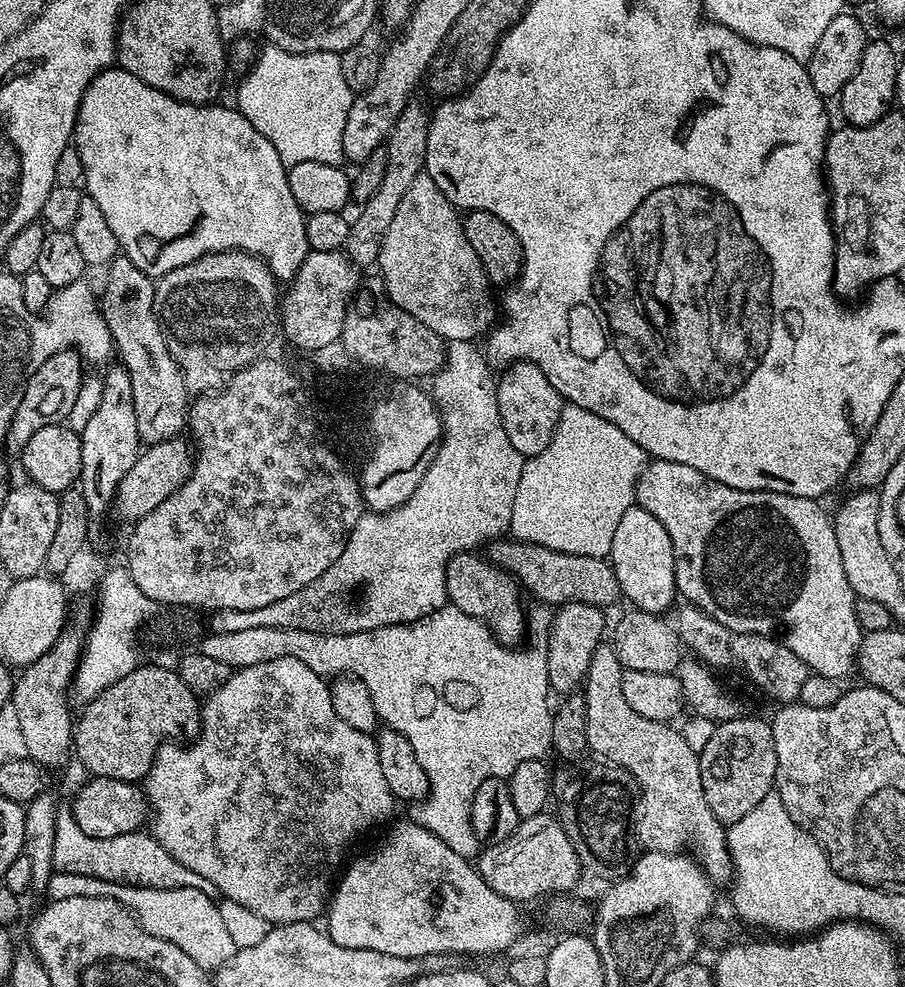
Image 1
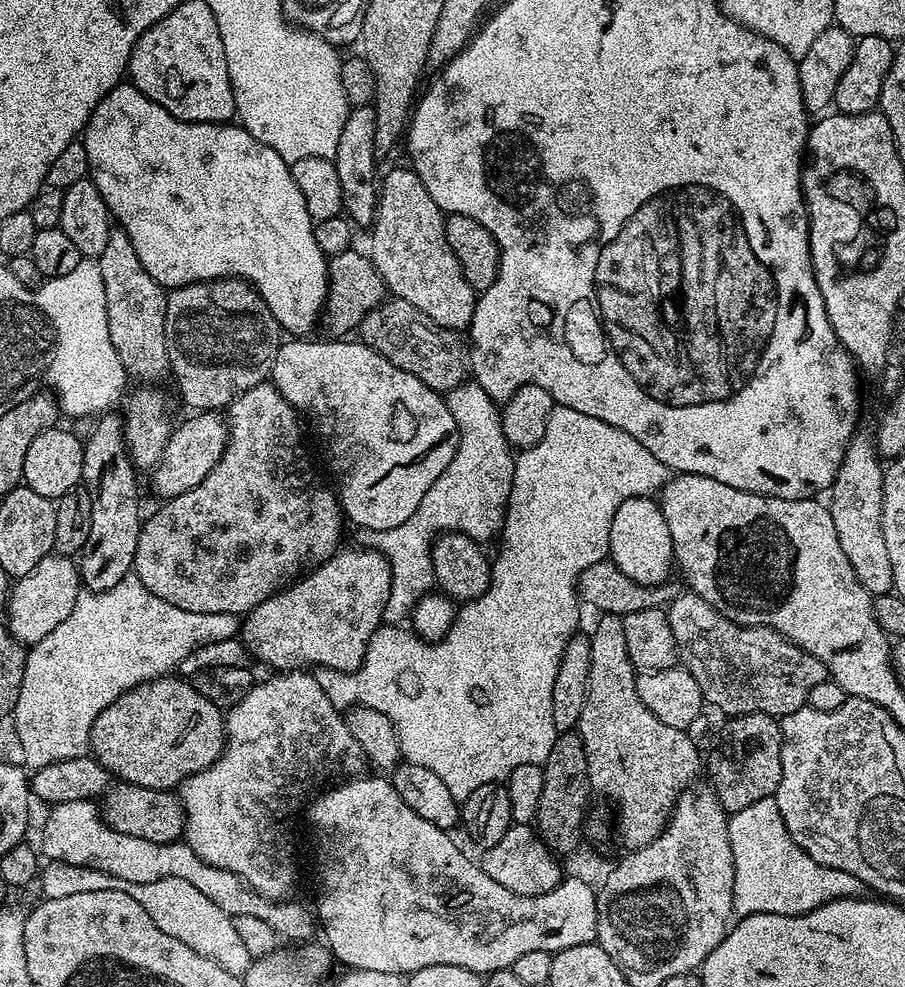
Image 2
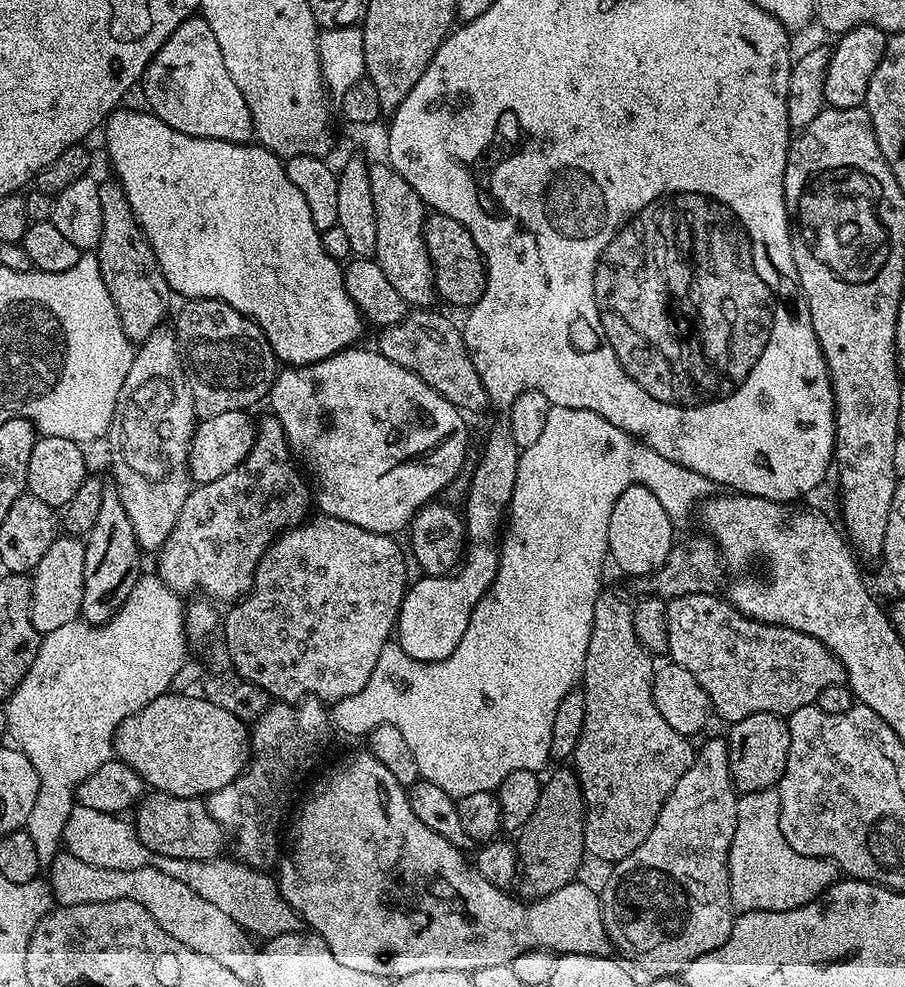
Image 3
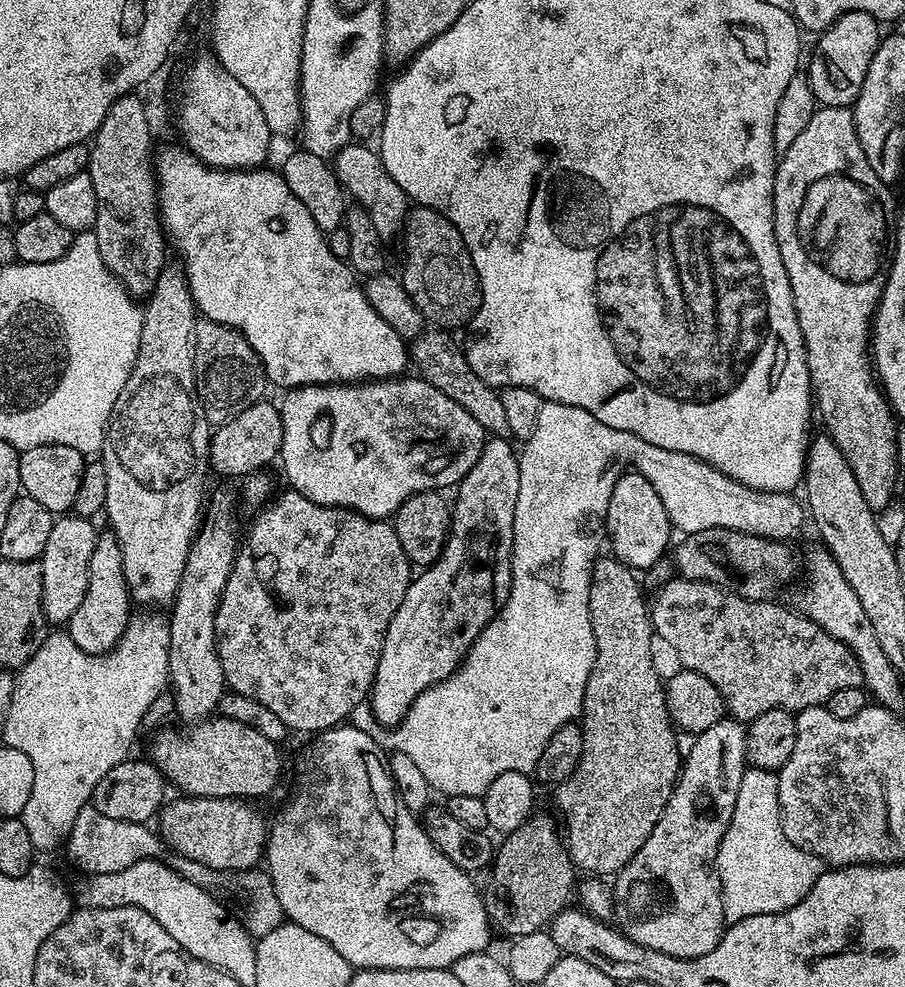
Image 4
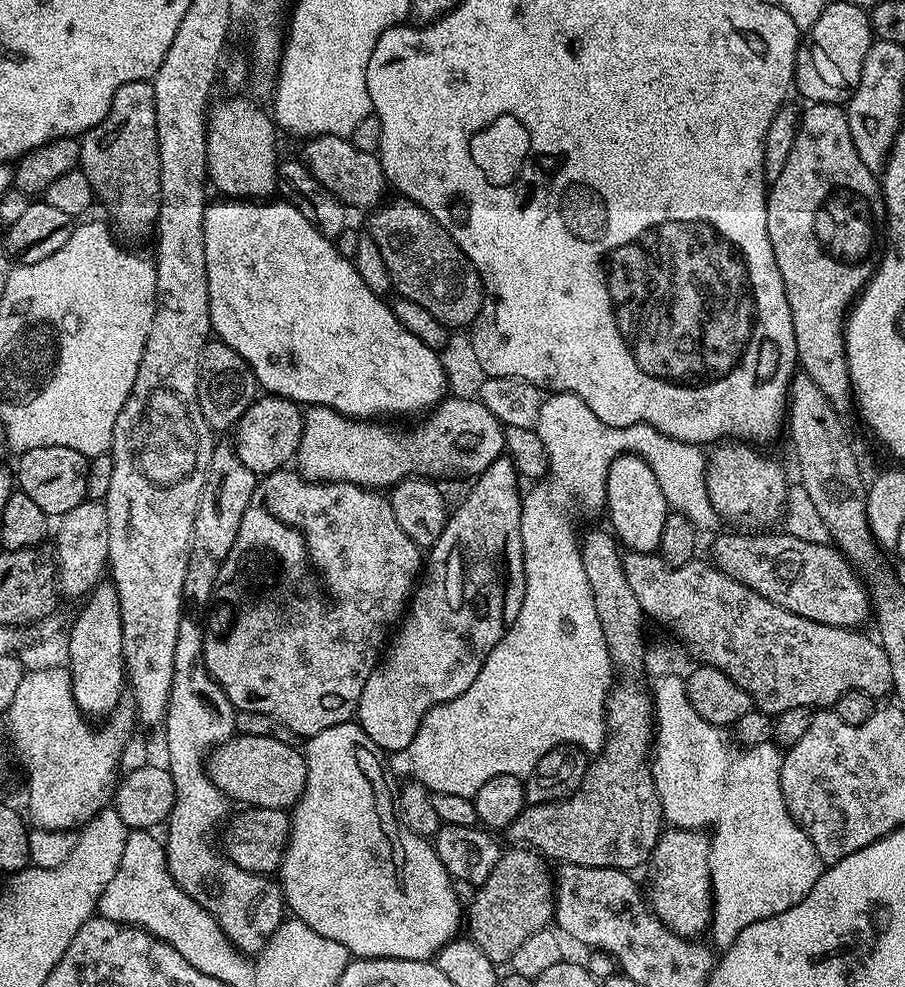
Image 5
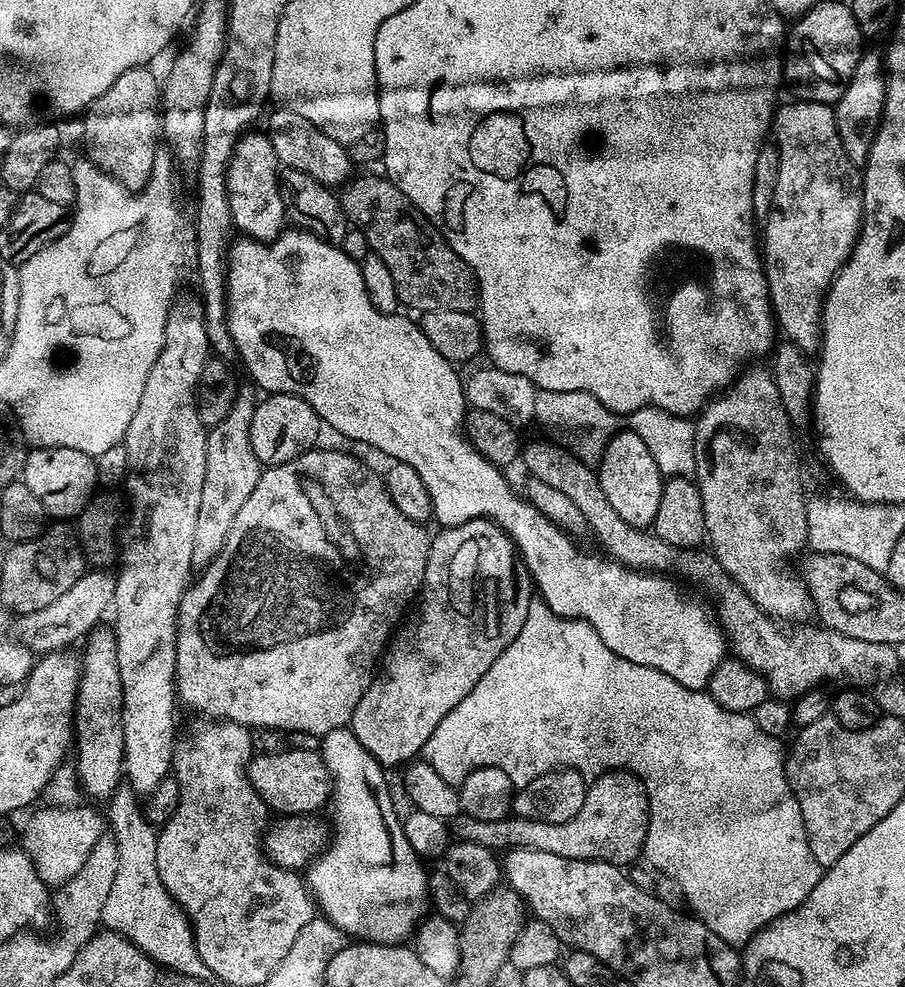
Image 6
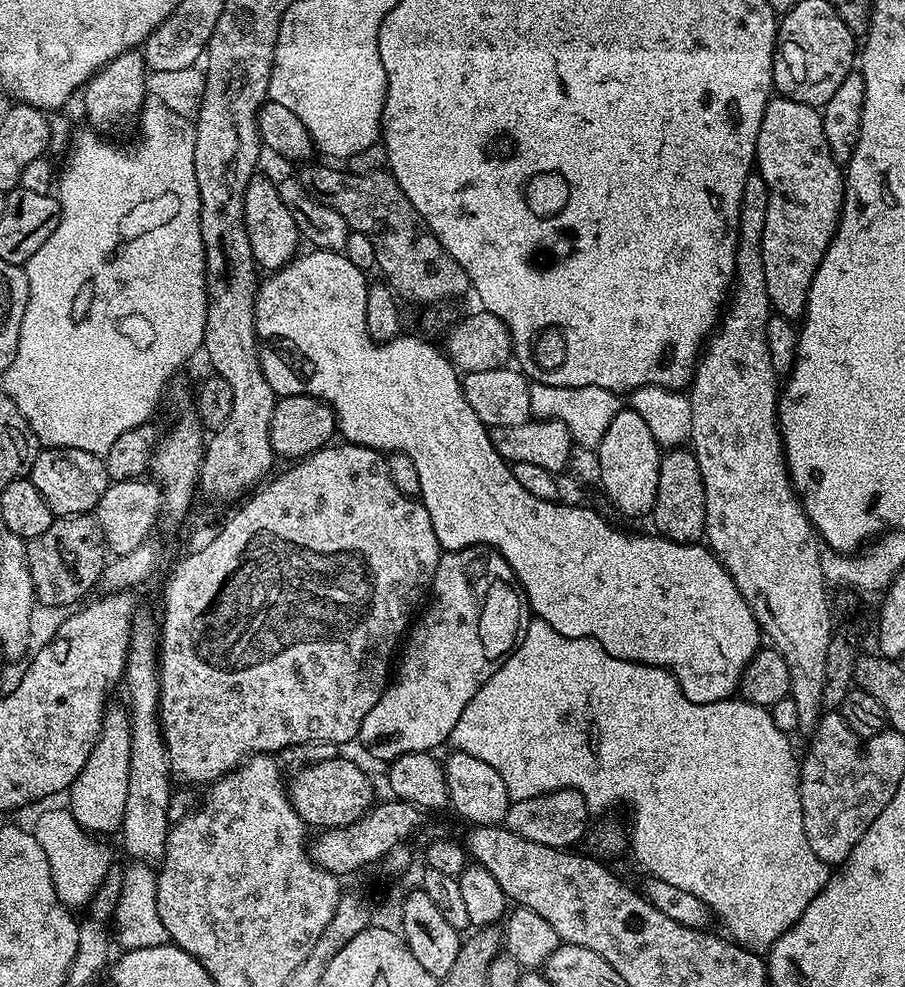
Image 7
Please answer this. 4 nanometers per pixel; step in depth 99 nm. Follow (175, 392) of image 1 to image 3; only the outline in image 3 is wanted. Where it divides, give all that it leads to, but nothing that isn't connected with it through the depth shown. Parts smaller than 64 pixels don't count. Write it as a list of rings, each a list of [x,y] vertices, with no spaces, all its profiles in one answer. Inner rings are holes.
[[[112,178],[103,181],[98,190],[98,199],[102,202],[102,238],[94,255],[102,270],[102,282],[106,282],[110,298],[120,315],[126,338],[139,342],[165,323],[168,299],[173,299],[174,293],[168,287],[144,231],[134,218],[134,210],[130,210],[130,202],[120,183]]]

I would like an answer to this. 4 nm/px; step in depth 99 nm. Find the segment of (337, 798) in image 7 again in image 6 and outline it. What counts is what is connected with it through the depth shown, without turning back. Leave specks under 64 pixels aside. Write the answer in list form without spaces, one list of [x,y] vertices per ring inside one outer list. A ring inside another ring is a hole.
[[[288,748],[283,752],[261,752],[253,755],[248,761],[248,781],[258,790],[258,794],[263,798],[264,803],[268,805],[273,813],[283,814],[284,816],[306,816],[319,813],[319,808],[329,803],[330,797],[334,791],[332,775],[328,772],[328,767],[319,752],[314,750],[298,750],[297,748]]]

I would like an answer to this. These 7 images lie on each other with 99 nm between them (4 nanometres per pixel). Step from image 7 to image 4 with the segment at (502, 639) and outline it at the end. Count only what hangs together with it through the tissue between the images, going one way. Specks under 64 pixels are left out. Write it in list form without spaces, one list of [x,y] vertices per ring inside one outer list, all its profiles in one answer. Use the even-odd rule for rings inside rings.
[[[502,436],[485,439],[478,462],[470,466],[470,474],[461,478],[456,492],[456,504],[451,505],[452,528],[444,544],[444,553],[413,575],[412,583],[402,598],[402,606],[394,610],[382,654],[378,658],[378,670],[372,683],[370,707],[377,725],[395,726],[403,722],[414,698],[431,684],[453,676],[465,654],[474,646],[478,634],[490,623],[506,602],[512,581],[512,547],[514,546],[514,505],[518,502],[520,458],[513,441]]]

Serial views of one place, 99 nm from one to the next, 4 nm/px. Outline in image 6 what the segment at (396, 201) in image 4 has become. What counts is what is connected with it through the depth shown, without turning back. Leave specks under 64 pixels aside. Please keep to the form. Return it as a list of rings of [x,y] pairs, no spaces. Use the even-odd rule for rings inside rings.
[[[277,107],[275,111],[267,113],[266,135],[281,166],[302,170],[302,174],[310,174],[310,178],[329,186],[343,186],[353,179],[354,165],[345,145],[334,142],[330,134],[318,130],[314,122],[306,122],[306,118],[302,118],[302,114],[294,114],[294,110]]]

